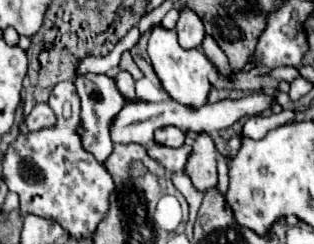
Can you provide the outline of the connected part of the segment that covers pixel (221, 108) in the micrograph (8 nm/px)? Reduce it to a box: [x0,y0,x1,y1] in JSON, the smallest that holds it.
[111,92,273,146]

